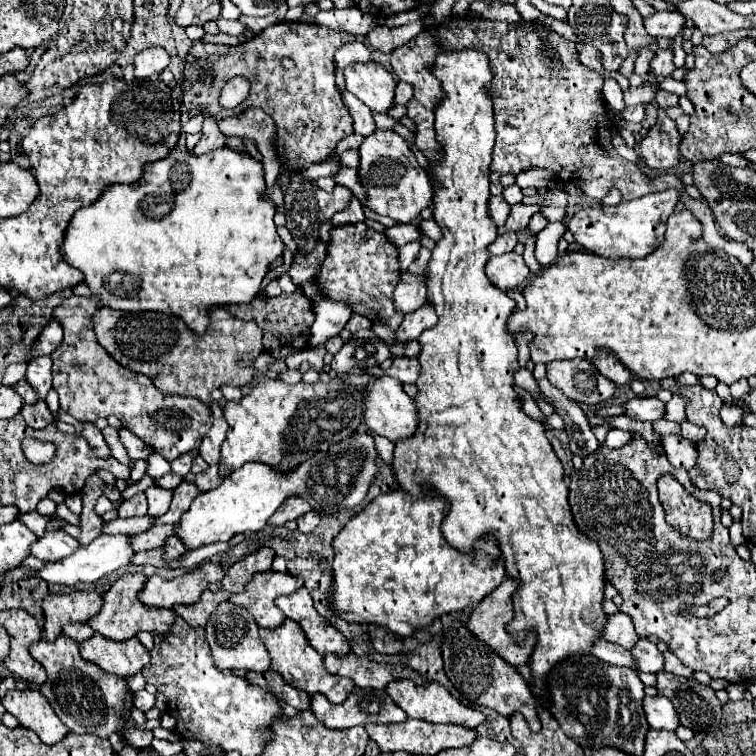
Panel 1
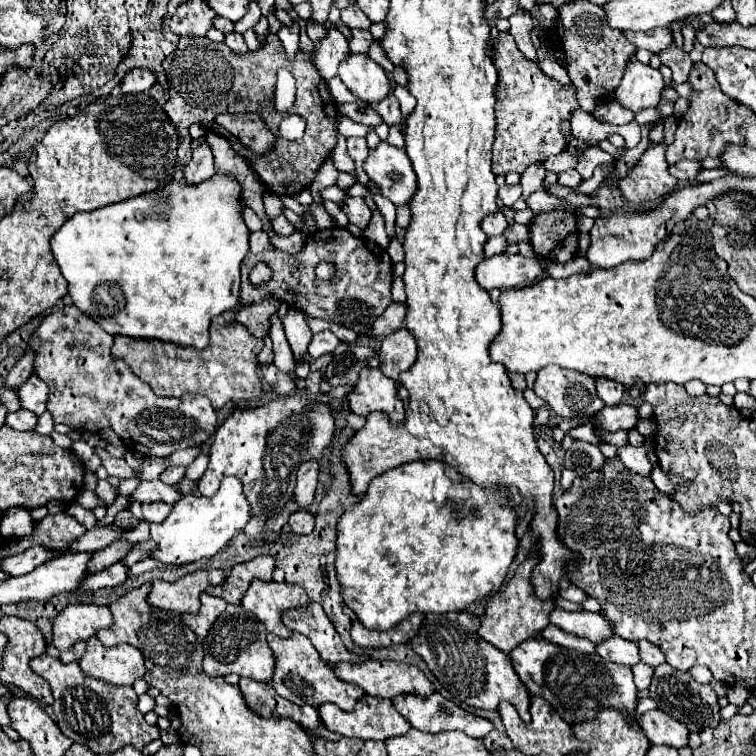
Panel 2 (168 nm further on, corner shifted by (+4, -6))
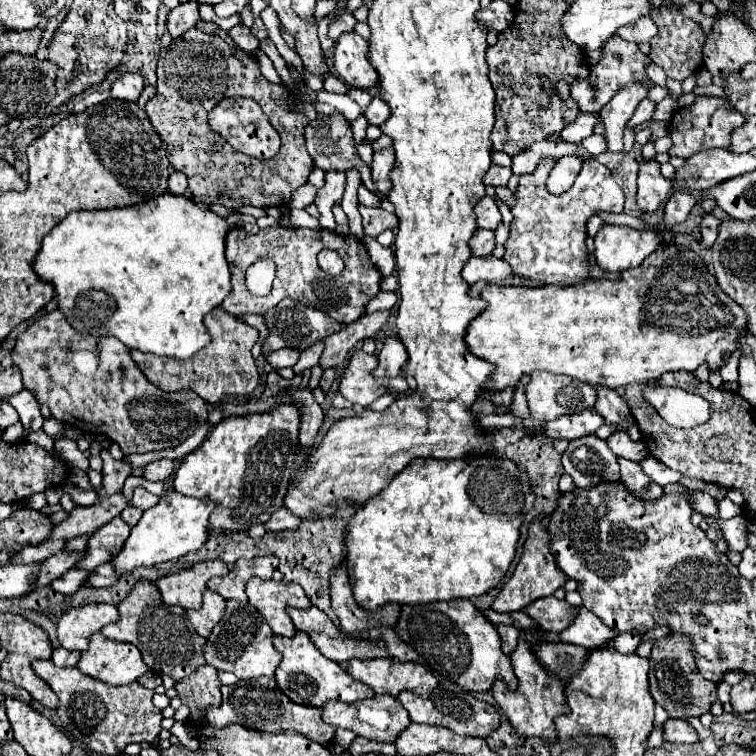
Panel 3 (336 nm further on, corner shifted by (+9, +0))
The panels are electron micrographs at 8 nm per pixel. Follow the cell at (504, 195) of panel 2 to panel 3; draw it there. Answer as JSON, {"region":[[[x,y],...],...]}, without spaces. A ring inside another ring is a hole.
{"region":[[[492,165],[484,177],[486,185],[492,187],[506,187],[508,179],[512,177],[512,169],[510,167],[500,167],[500,165]]]}

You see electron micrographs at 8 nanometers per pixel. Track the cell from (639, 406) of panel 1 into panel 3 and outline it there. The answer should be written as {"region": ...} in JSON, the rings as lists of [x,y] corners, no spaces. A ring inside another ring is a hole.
{"region":[[[594,407],[584,409],[582,413],[558,417],[554,421],[548,421],[540,431],[548,437],[564,437],[564,439],[576,439],[584,435],[592,435],[598,427],[604,425],[604,419],[596,413]]]}

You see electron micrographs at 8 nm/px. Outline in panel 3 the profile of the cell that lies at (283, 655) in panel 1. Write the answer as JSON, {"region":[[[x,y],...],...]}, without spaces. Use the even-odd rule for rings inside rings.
{"region":[[[296,631],[294,637],[280,637],[274,635],[272,637],[274,649],[278,649],[282,653],[282,661],[276,669],[276,683],[278,687],[292,699],[298,701],[300,705],[314,705],[314,707],[322,707],[326,701],[342,701],[342,703],[354,703],[354,701],[362,701],[368,697],[374,697],[374,691],[362,683],[356,681],[354,677],[350,677],[338,663],[326,659],[322,653],[318,653],[318,649],[314,647],[314,643],[306,637],[306,633]]]}

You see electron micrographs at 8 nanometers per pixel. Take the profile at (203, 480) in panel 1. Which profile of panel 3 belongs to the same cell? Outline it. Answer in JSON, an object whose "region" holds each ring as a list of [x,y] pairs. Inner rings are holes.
{"region":[[[114,493],[104,499],[98,499],[90,507],[76,507],[70,511],[70,517],[56,525],[52,539],[70,539],[86,533],[94,533],[102,525],[106,525],[112,517],[116,517],[124,507],[128,505],[128,499],[124,493]]]}

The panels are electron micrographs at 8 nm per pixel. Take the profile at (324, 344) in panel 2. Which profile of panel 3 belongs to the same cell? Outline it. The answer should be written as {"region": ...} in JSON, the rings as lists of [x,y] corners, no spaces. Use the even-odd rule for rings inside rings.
{"region":[[[316,341],[312,343],[306,351],[302,351],[300,355],[300,361],[294,365],[294,373],[302,373],[304,369],[308,367],[314,367],[322,355],[322,349],[324,349],[324,341]]]}

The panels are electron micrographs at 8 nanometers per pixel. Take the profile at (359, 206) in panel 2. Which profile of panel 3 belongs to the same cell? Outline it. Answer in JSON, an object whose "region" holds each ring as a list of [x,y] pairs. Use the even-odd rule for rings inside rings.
{"region":[[[358,207],[360,215],[362,215],[362,227],[364,227],[364,235],[376,239],[378,233],[382,233],[384,229],[394,229],[398,225],[398,217],[394,213],[388,213],[384,209],[372,209],[372,207]]]}

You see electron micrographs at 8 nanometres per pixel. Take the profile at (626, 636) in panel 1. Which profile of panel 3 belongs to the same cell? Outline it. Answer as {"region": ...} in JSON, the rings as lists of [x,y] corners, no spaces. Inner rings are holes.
{"region":[[[546,597],[530,603],[524,609],[544,631],[562,633],[574,619],[576,619],[576,607],[572,607],[568,601],[560,601],[556,597]]]}

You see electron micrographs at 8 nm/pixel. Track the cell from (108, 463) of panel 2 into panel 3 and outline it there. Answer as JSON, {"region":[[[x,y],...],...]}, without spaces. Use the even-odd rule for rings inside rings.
{"region":[[[102,449],[100,453],[102,461],[104,461],[104,469],[102,469],[102,491],[98,493],[98,497],[106,497],[106,495],[112,495],[116,491],[120,491],[124,487],[124,481],[132,475],[132,467],[126,459],[120,459],[116,461],[106,449]]]}

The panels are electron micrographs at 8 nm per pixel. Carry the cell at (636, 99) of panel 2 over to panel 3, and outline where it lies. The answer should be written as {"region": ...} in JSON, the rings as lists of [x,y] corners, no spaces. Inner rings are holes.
{"region":[[[630,83],[624,89],[620,89],[610,103],[606,103],[606,107],[602,109],[602,123],[604,123],[604,135],[608,141],[608,151],[622,151],[622,133],[624,127],[628,123],[628,119],[632,117],[632,113],[636,111],[638,103],[642,99],[648,97],[648,87],[646,85],[638,85],[638,83]]]}

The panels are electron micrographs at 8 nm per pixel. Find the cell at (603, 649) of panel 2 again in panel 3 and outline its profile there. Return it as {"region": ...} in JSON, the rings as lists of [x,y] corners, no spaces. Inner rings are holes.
{"region":[[[578,607],[578,617],[574,619],[574,625],[570,629],[564,629],[560,633],[562,641],[582,645],[586,649],[600,649],[604,645],[612,645],[616,639],[616,633],[610,631],[594,613],[590,613],[584,607]]]}

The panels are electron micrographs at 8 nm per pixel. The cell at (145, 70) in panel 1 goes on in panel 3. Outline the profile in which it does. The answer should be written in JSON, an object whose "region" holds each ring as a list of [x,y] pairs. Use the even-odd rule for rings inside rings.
{"region":[[[122,73],[112,87],[112,97],[124,101],[136,101],[144,89],[144,79],[138,73]]]}

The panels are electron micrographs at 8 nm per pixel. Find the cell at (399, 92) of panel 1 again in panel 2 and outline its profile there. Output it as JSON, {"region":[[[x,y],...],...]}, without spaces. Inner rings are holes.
{"region":[[[389,95],[387,99],[383,99],[379,103],[371,103],[371,107],[381,115],[383,123],[389,125],[389,127],[399,125],[403,121],[403,115],[401,115],[401,109],[399,109],[399,101],[393,95]]]}

